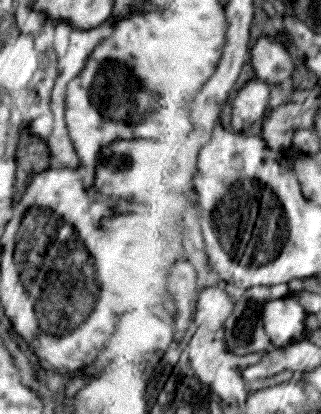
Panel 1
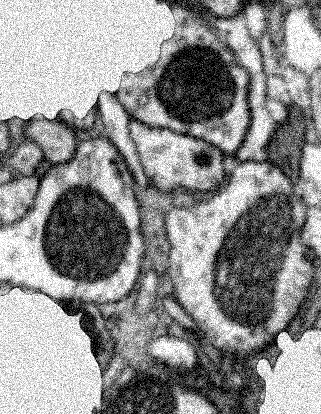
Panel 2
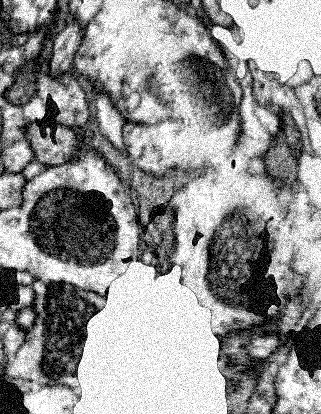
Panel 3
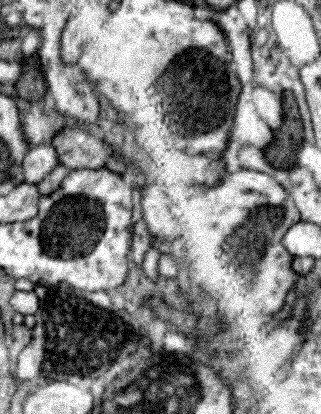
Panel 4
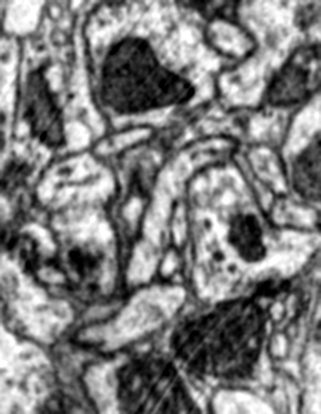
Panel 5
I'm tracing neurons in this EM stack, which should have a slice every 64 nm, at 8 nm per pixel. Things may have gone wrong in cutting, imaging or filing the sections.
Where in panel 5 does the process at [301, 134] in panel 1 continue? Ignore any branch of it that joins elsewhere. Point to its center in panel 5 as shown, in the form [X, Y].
[265, 163]

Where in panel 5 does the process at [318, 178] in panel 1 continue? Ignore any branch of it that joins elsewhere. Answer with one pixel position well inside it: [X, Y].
[287, 212]

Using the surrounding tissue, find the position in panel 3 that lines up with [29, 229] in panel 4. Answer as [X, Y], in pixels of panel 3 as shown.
[22, 220]

